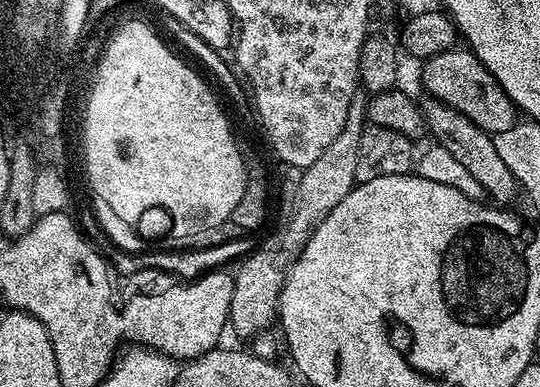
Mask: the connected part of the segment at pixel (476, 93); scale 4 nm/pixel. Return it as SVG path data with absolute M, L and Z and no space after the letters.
M464 46L451 48L437 56L430 56L423 61L424 88L427 95L434 100L441 100L446 106L458 110L474 122L482 131L495 134L502 130L510 130L518 122L518 109L516 103L498 86L494 74L482 66L482 62L471 50Z

